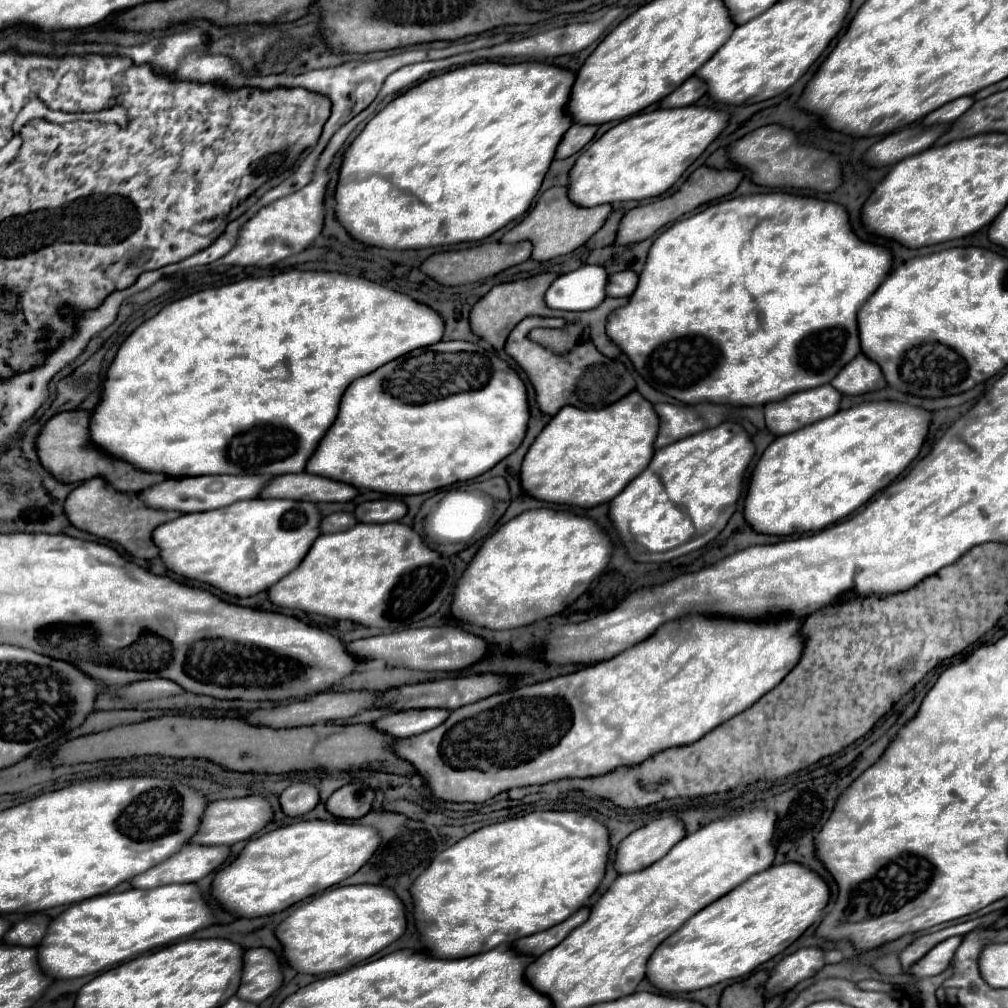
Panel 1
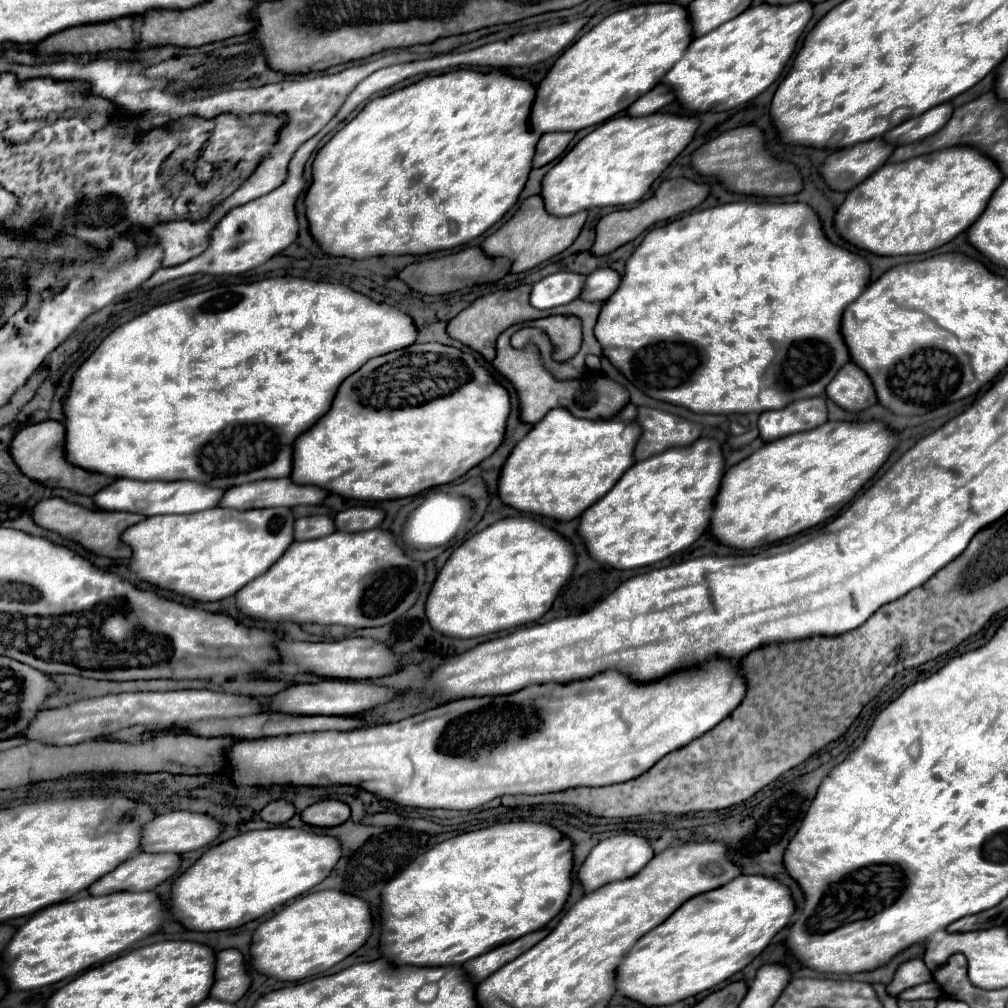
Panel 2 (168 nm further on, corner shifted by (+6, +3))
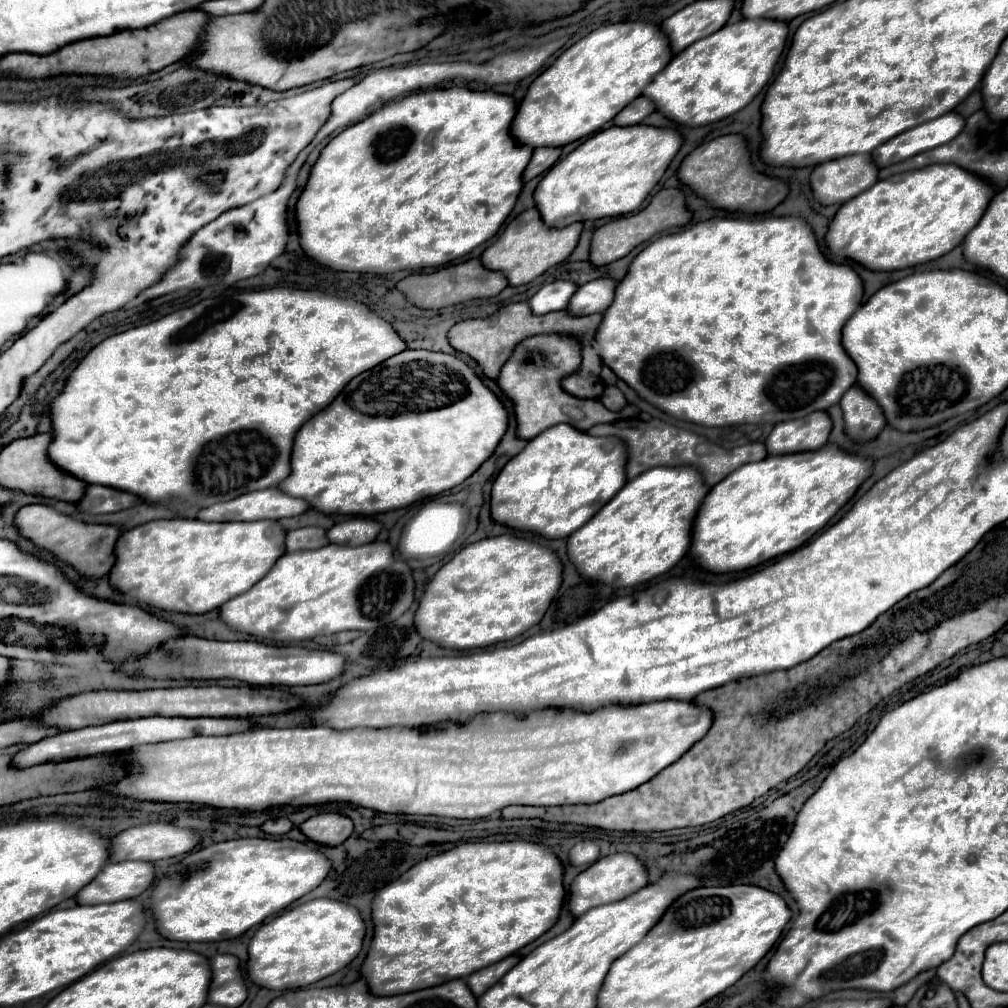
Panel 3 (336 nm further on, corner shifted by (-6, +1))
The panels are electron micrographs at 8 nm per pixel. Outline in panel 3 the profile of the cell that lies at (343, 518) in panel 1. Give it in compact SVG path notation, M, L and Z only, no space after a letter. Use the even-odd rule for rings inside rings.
M300 527L294 531L288 531L286 535L286 551L298 551L298 549L320 549L328 545L326 531L320 527Z

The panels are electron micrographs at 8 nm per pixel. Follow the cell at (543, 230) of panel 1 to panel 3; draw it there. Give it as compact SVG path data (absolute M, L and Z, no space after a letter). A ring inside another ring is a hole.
M532 207L508 223L504 233L490 247L484 249L480 261L488 265L488 269L492 271L502 271L508 277L510 285L526 285L534 281L538 275L542 275L546 269L554 267L556 263L562 263L576 249L580 233L582 223L572 223L564 229L548 227L542 221L540 211Z

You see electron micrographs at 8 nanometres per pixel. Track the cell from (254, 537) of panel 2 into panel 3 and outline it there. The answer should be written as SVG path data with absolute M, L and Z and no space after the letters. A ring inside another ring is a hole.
M158 519L122 533L116 543L116 565L110 571L110 583L122 593L134 597L140 605L182 613L206 613L256 585L256 581L272 569L272 563L286 553L284 541L286 529L274 519L226 523L204 523L200 519Z

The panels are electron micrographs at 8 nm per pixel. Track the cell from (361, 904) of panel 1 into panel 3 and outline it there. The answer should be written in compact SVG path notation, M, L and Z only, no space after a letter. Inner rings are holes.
M314 899L284 911L256 931L248 947L248 975L256 985L266 989L300 989L340 971L356 959L364 937L366 923L358 909L342 901Z

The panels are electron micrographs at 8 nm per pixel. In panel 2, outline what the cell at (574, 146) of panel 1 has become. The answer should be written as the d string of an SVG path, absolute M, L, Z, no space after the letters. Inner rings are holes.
M546 133L546 135L542 135L540 141L536 143L532 167L542 167L542 165L554 161L556 157L560 157L566 151L572 137L574 137L574 133Z

